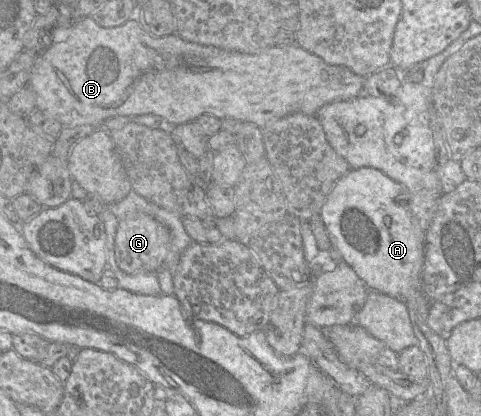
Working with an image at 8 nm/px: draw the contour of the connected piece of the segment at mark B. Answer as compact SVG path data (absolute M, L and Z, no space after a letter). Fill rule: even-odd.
M84 17L71 27L57 27L55 29L49 49L40 54L35 61L28 87L35 96L36 109L58 121L63 128L72 128L80 125L99 127L113 117L145 114L158 115L173 124L181 125L194 121L203 114L211 114L220 120L234 118L242 122L255 124L262 129L269 122L273 122L289 114L303 113L306 115L316 115L318 110L326 104L358 97L363 93L364 81L364 77L355 74L346 67L327 64L320 57L306 51L297 44L284 47L272 45L259 54L244 54L215 46L188 42L180 38L177 34L155 37L145 31L135 17L130 18L120 26L112 28L101 27L91 17Z

